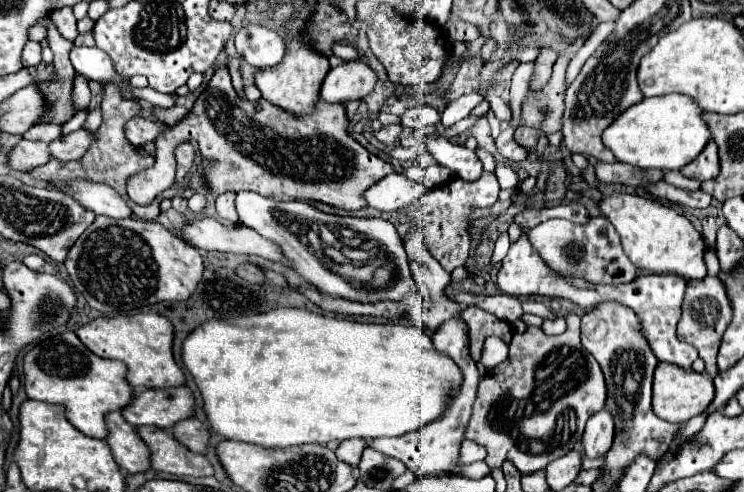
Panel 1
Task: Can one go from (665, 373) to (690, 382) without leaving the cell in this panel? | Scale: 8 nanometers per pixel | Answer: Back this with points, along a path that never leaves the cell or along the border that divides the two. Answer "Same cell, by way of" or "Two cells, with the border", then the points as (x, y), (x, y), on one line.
Same cell, by way of (679, 376)

